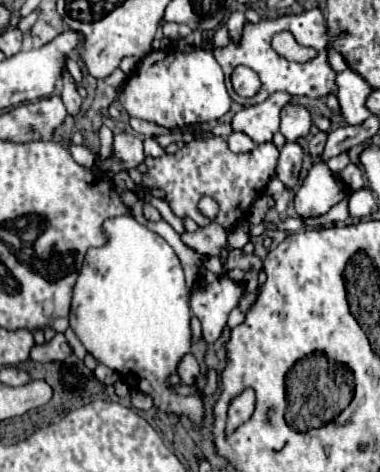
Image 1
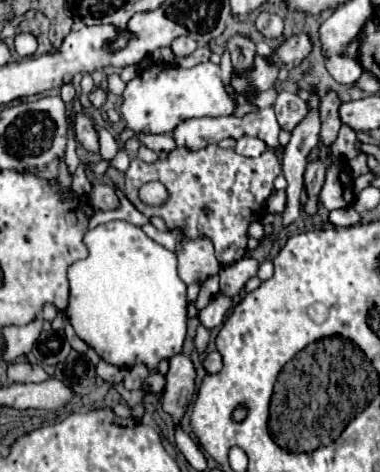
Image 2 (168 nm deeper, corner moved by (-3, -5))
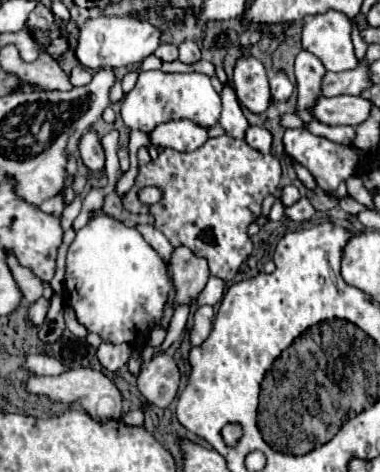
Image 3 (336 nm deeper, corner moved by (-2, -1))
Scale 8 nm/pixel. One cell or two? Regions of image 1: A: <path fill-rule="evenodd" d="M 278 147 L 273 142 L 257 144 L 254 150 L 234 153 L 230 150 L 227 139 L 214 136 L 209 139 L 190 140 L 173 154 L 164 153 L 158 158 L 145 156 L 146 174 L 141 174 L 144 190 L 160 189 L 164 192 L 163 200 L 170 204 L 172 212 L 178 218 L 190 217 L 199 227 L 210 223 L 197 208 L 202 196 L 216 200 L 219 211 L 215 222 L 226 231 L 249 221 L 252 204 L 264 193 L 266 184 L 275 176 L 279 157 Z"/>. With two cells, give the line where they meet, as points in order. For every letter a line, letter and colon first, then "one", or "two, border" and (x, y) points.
A: one

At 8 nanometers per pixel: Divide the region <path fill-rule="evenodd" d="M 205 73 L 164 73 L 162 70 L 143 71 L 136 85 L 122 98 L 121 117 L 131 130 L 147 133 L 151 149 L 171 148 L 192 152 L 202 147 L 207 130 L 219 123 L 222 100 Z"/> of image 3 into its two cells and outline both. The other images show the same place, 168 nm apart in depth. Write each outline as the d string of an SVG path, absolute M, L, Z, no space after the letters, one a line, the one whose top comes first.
M162 70L143 71L136 85L122 98L121 117L131 130L149 133L159 125L173 120L188 120L207 129L219 123L222 100L205 73L164 73Z
M185 119L159 123L147 135L152 150L162 147L181 152L192 152L209 139L207 129Z

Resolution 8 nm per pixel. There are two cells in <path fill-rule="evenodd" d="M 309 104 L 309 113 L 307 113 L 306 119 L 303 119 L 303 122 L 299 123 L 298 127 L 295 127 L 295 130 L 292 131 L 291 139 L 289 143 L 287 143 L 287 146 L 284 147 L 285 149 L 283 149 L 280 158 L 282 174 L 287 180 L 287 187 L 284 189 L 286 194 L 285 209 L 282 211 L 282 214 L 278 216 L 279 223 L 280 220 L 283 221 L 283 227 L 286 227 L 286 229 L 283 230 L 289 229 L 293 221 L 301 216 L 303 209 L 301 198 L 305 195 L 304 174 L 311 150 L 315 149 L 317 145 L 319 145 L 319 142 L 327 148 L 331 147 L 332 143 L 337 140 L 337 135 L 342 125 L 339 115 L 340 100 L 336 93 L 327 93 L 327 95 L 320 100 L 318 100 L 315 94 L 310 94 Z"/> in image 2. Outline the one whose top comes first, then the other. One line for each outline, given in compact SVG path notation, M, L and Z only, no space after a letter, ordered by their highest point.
M334 92L327 93L320 99L318 107L320 116L320 143L325 147L331 147L332 143L337 140L340 127L342 125L339 115L340 100Z
M310 94L310 107L306 119L299 123L291 133L291 139L281 154L282 174L287 180L285 209L278 216L283 221L283 227L289 229L290 225L299 216L303 209L301 198L305 195L304 174L308 165L308 157L312 149L320 142L320 116L318 107L320 100L315 94Z

